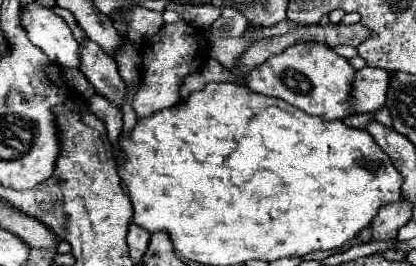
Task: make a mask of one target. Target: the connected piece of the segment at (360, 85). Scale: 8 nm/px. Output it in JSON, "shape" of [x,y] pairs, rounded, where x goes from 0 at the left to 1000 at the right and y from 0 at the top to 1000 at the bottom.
{"shape":[[[875,252],[856,267],[846,305],[851,350],[841,350],[846,425],[899,425],[928,387],[933,267]]]}

